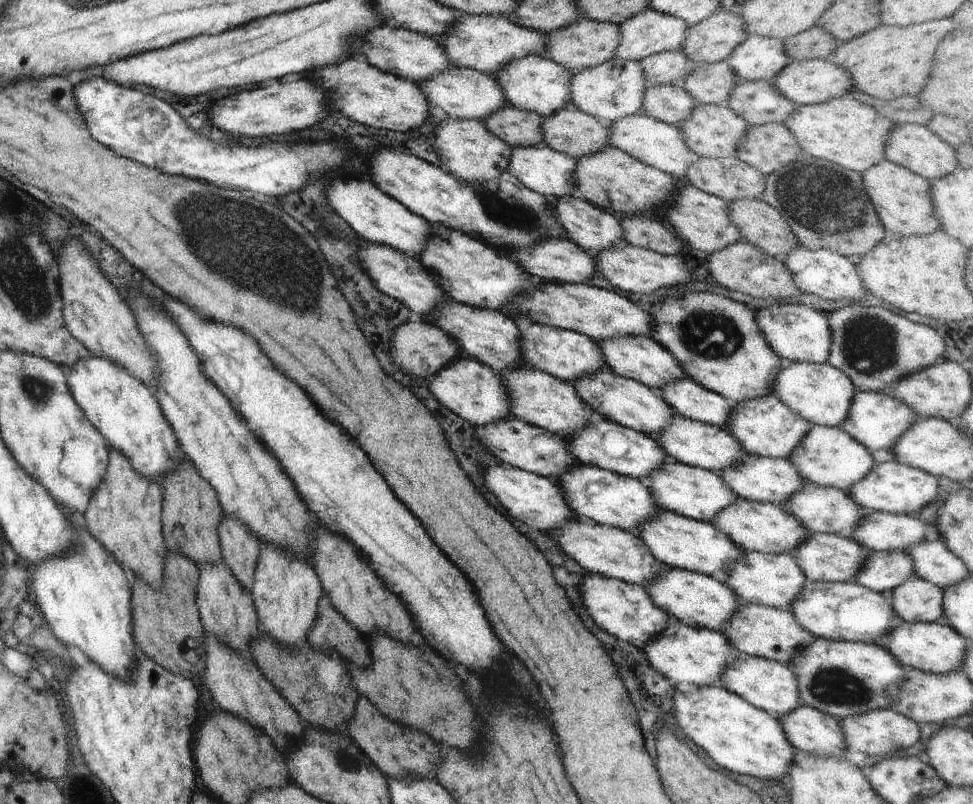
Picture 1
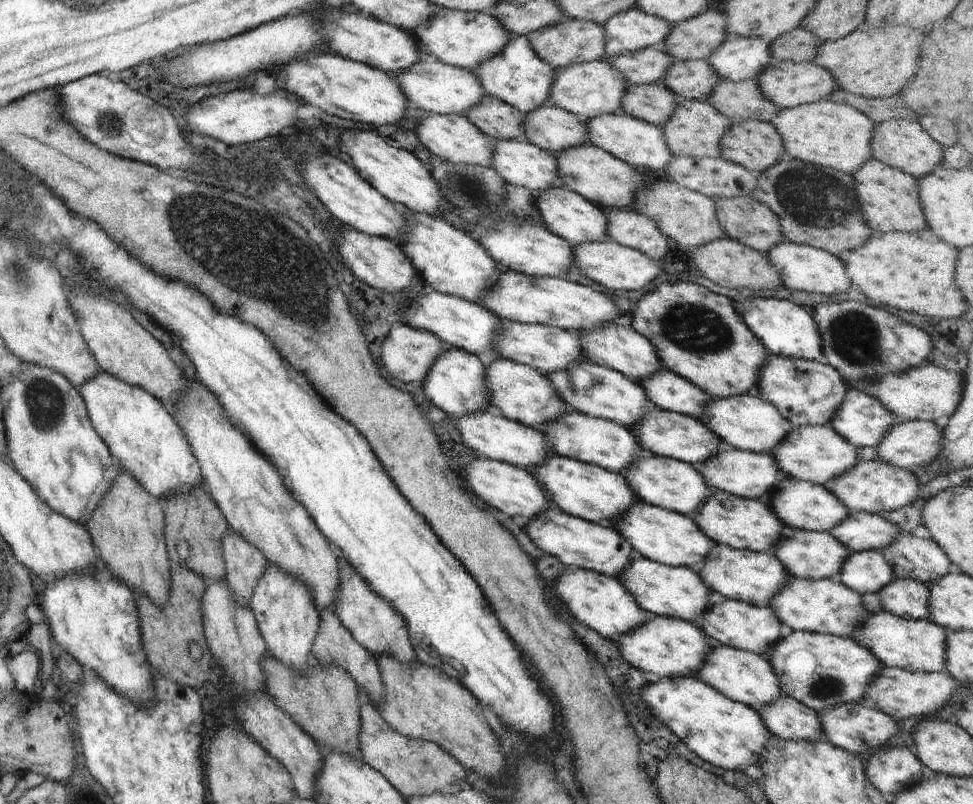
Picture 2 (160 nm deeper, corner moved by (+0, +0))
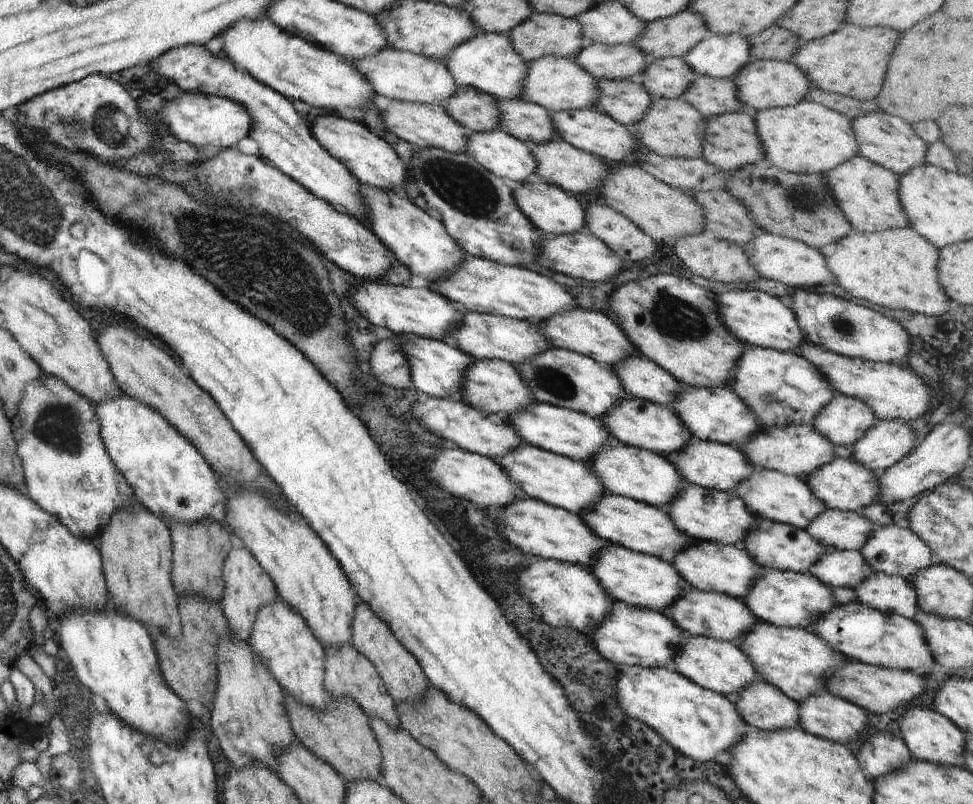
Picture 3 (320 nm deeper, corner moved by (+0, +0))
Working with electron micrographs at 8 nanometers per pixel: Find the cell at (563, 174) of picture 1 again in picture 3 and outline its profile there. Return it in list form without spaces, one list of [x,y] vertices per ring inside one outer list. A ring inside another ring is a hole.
[[[499,129],[468,132],[468,153],[478,164],[510,185],[524,184],[536,172],[534,148]]]

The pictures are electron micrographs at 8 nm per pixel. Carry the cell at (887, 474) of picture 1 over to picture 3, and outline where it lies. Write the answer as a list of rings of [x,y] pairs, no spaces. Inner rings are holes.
[[[836,457],[830,464],[824,464],[822,468],[818,468],[818,472],[807,477],[806,481],[810,484],[814,496],[818,496],[818,500],[822,500],[822,504],[826,504],[827,508],[854,511],[860,514],[866,506],[881,500],[878,477],[879,474],[858,464],[853,459],[845,460]]]

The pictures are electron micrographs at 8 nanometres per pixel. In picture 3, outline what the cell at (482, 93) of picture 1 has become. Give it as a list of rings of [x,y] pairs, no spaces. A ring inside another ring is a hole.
[[[388,46],[374,56],[364,56],[364,60],[348,61],[370,80],[376,95],[381,95],[392,100],[412,102],[414,104],[442,103],[450,100],[458,86],[454,76],[446,68],[444,61],[422,57],[420,54],[404,52]]]

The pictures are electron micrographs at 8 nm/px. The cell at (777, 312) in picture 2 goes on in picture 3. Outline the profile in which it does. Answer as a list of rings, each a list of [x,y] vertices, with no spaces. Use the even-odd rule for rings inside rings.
[[[736,289],[722,292],[715,296],[715,299],[718,302],[718,312],[722,316],[722,322],[746,346],[752,345],[780,352],[796,353],[806,342],[794,310],[785,306],[780,297],[770,296],[770,294],[758,290]]]

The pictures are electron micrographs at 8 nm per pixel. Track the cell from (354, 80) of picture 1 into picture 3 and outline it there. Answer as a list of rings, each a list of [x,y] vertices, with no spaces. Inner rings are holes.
[[[268,18],[240,20],[220,36],[224,40],[227,60],[258,82],[288,99],[301,100],[311,107],[326,109],[328,114],[340,114],[344,107],[360,109],[376,97],[370,80],[354,68],[354,64],[328,52],[301,37],[289,35]]]

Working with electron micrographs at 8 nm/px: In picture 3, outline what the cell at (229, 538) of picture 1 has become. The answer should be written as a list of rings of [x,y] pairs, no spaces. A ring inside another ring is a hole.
[[[237,543],[223,562],[223,579],[225,580],[225,591],[220,606],[227,618],[229,629],[234,636],[249,642],[258,609],[277,600],[277,588],[270,575],[258,564],[252,553],[245,546]]]

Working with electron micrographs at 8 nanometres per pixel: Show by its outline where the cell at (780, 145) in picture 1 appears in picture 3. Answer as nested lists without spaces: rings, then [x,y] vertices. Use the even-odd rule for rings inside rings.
[[[746,112],[721,113],[714,118],[706,118],[706,132],[704,132],[703,160],[714,164],[724,172],[738,171],[744,166],[755,164],[766,159],[766,152],[762,148],[758,128],[753,114]]]

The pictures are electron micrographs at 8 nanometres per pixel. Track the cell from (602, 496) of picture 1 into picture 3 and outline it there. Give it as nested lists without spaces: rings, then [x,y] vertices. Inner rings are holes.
[[[527,443],[514,448],[514,452],[508,452],[497,462],[504,468],[506,476],[510,476],[514,484],[518,484],[518,489],[523,495],[554,507],[564,508],[571,514],[581,515],[594,508],[594,504],[598,504],[605,492],[594,468],[588,463],[571,460]]]

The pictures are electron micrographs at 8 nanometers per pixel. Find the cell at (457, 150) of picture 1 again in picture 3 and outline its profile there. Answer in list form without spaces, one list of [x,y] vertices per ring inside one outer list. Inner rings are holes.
[[[392,100],[384,112],[380,111],[382,116],[382,129],[392,132],[400,140],[416,144],[422,148],[440,148],[450,154],[467,154],[468,148],[468,130],[462,124],[458,124],[441,103],[433,104],[414,104]]]

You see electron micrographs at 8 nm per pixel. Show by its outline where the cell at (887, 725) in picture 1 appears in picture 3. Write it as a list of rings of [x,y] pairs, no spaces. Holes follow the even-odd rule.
[[[827,692],[816,694],[816,696],[808,696],[806,700],[800,700],[797,704],[798,720],[800,720],[799,728],[804,732],[831,742],[847,745],[853,749],[859,744],[859,734],[868,724],[868,712],[866,710],[863,711],[852,702]]]

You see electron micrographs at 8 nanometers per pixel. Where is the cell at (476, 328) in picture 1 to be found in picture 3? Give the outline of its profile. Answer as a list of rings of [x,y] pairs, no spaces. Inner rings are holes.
[[[364,282],[354,288],[350,296],[352,306],[372,324],[386,328],[393,335],[414,335],[418,338],[445,341],[456,328],[462,324],[462,308],[459,308],[444,298],[440,292],[430,289],[410,288],[410,286],[393,286],[392,284],[378,284],[378,282]]]

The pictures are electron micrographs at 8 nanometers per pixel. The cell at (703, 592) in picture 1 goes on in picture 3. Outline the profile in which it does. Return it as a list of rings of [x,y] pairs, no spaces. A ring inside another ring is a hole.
[[[608,544],[596,554],[592,574],[598,582],[606,588],[613,601],[621,601],[635,608],[666,613],[674,600],[682,598],[682,590],[686,583],[682,580],[680,572],[670,564],[668,558],[654,558],[616,544]]]

